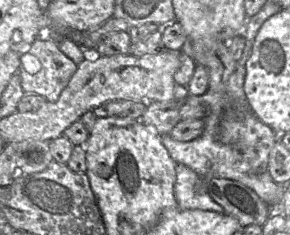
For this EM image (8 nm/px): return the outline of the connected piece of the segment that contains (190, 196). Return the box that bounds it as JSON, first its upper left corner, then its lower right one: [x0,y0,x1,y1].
[174,164,224,213]

